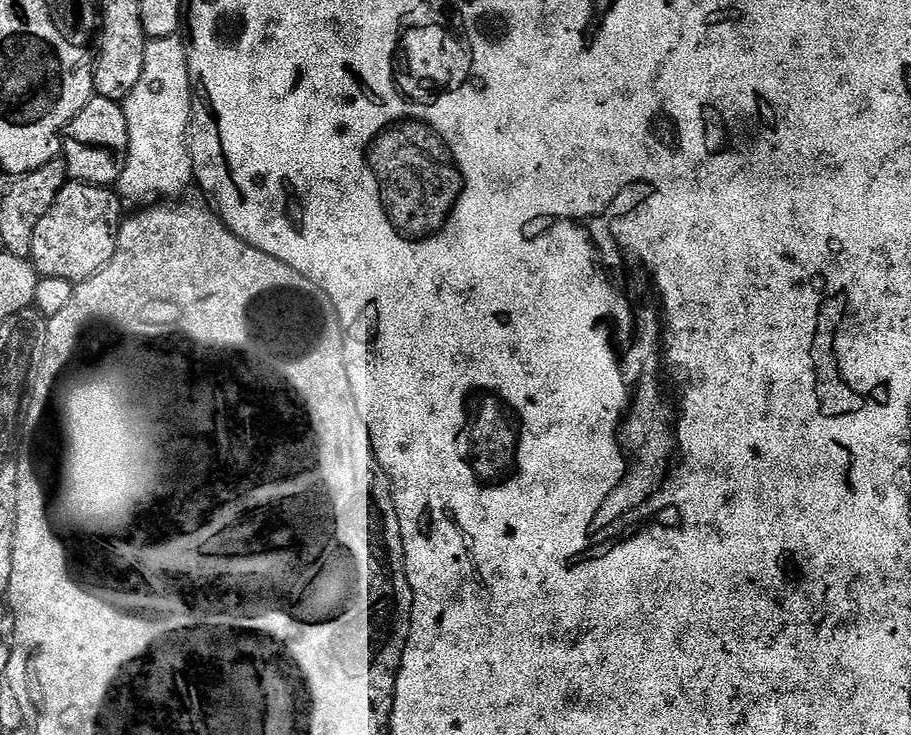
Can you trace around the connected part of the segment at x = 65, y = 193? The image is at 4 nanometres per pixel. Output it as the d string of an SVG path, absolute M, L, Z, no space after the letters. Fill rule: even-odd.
M69 182L34 229L30 259L41 277L79 282L102 271L116 253L116 239L120 237L122 223L120 204L121 197L111 187Z

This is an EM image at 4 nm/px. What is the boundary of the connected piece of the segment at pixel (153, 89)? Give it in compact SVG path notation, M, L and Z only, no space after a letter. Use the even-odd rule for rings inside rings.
M179 35L149 39L142 78L138 78L138 86L134 86L134 90L122 103L128 123L128 157L118 181L119 195L125 201L133 200L136 206L144 206L161 198L179 197L183 193L180 191L194 180L190 147L192 83L188 73L188 46Z

